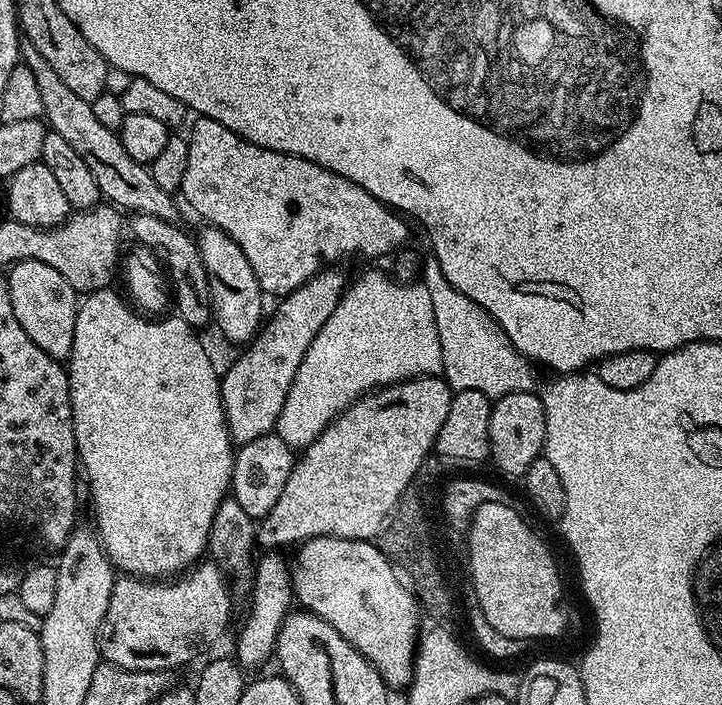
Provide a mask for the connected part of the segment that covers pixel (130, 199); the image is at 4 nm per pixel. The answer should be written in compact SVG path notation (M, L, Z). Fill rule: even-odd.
M21 39L20 59L26 66L30 66L30 70L34 70L34 79L38 81L38 91L42 97L43 119L47 127L62 134L62 138L66 138L71 148L81 156L82 162L90 166L94 182L98 182L101 197L128 214L144 213L154 218L175 221L177 217L176 204L172 201L175 200L173 193L162 190L162 186L154 182L149 165L134 162L130 154L126 154L126 146L122 146L120 133L106 130L106 126L98 122L92 109L92 101L78 98L78 94L74 94L74 90L70 90L70 86L66 86L66 82L58 78L50 62L46 62L46 58L42 58L38 50L34 50L29 40Z

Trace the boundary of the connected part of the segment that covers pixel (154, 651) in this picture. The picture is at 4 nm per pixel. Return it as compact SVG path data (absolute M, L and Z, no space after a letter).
M200 562L191 570L183 573L179 578L171 580L145 580L127 574L121 575L114 582L114 590L110 594L110 606L106 606L106 618L100 624L100 659L105 664L113 664L122 670L130 670L131 672L163 672L165 670L173 670L179 664L188 664L207 644L212 644L224 631L228 628L228 619L232 616L232 600L233 593L230 591L229 581L223 572L216 567L215 563Z

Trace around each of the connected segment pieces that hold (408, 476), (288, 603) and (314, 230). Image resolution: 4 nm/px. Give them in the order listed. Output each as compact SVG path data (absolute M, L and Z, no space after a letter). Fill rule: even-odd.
M420 376L417 380L402 380L394 384L389 384L382 388L377 388L368 393L367 396L361 396L359 400L341 412L332 423L326 426L326 430L322 430L322 434L313 444L308 445L299 453L298 459L293 463L290 470L290 479L286 482L285 488L282 490L282 498L278 498L278 502L274 502L274 510L270 510L270 514L266 514L264 519L259 521L256 530L256 544L264 547L264 550L276 550L279 544L299 545L301 542L310 538L318 538L319 536L333 536L334 538L346 538L347 540L372 540L379 537L380 527L384 525L385 520L395 510L400 497L409 491L408 488L412 484L412 479L416 476L416 471L424 464L424 459L431 453L436 446L436 435L438 430L442 430L442 422L446 422L446 414L450 414L450 402L454 391L447 382L440 376Z
M264 554L254 564L254 575L250 589L252 609L244 616L244 625L236 636L236 653L234 659L241 668L251 670L260 668L267 660L273 659L276 651L276 639L285 617L294 604L292 594L292 574L289 561L283 560L280 554Z
M201 116L193 119L191 124L192 133L187 133L186 136L190 158L186 158L186 175L182 178L179 195L184 196L185 202L204 219L203 223L205 225L221 228L227 236L234 238L234 242L238 242L238 246L242 246L242 254L246 254L246 262L250 262L250 270L254 270L254 278L258 278L260 291L269 297L279 298L285 296L288 292L293 292L298 286L305 284L312 275L321 271L322 266L335 265L340 262L336 260L342 259L343 256L384 256L387 252L389 254L395 253L405 243L403 240L408 236L408 228L404 225L406 223L405 217L397 214L387 204L375 200L362 186L358 186L354 182L350 182L346 178L342 178L338 174L334 174L301 156L282 154L274 150L266 150L262 146L254 146L243 140L234 130L226 130L226 126L222 126L222 122L217 120Z

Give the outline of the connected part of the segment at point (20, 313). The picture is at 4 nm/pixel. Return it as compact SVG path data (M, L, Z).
M20 260L7 269L6 275L10 306L14 306L14 318L18 318L18 326L26 330L30 342L34 342L38 350L46 350L46 354L55 360L67 361L74 346L74 322L78 307L78 294L70 282L66 282L66 278L62 278L54 266L33 260Z

